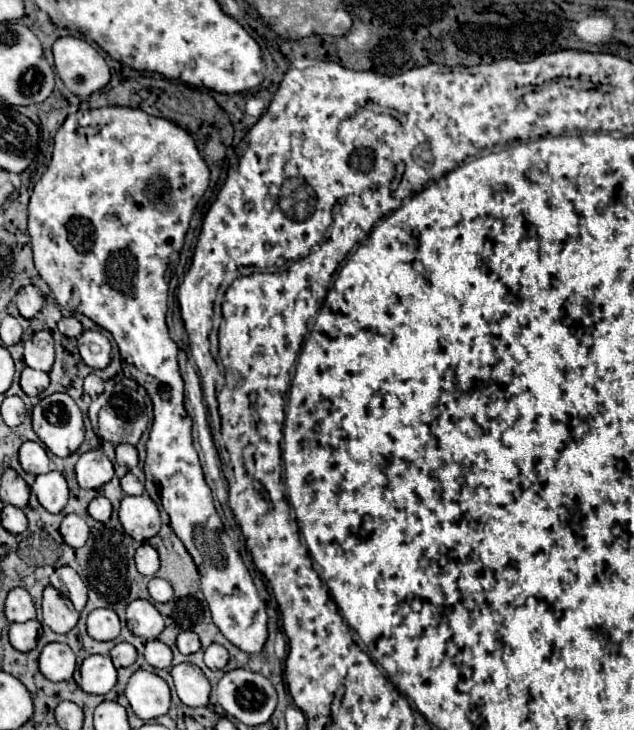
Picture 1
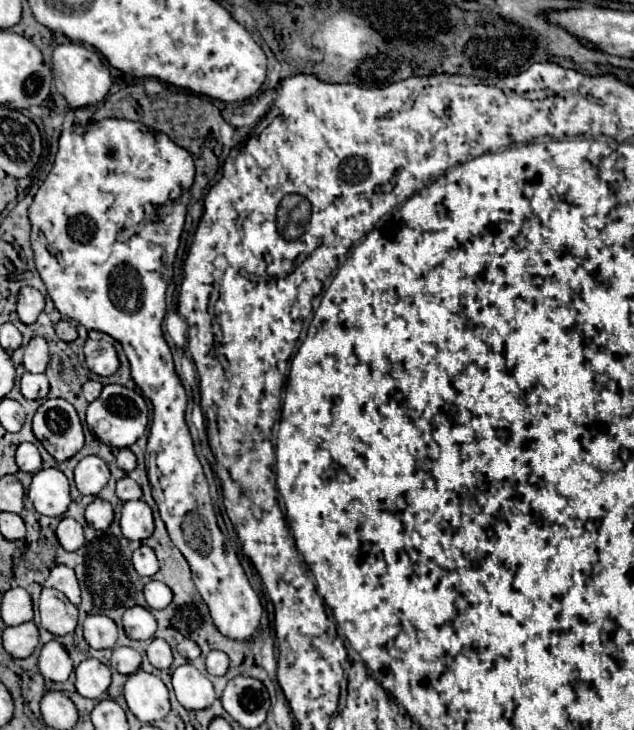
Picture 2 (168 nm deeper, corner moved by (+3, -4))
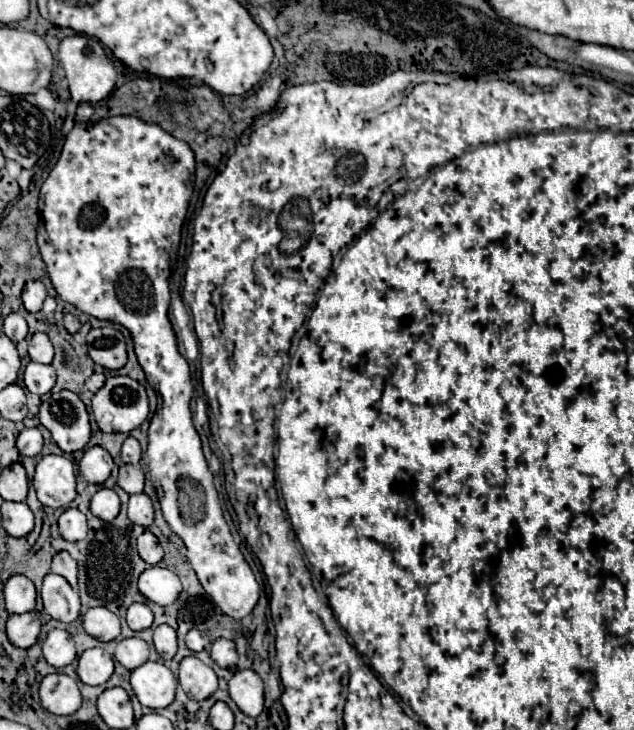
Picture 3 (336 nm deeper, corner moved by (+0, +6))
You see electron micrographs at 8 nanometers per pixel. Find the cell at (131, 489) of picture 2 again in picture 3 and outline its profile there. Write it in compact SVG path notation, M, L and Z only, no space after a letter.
M121 464L119 468L119 486L127 492L127 494L139 494L143 492L143 470L139 466L133 464Z

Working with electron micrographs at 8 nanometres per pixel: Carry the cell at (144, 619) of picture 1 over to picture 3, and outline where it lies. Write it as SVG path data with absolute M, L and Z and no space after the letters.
M131 604L127 608L127 624L135 632L151 628L151 624L153 624L153 612L151 612L151 608L147 604Z

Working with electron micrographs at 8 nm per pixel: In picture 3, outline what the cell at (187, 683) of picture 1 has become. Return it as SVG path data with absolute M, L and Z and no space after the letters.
M187 656L179 664L179 684L191 700L205 700L217 690L217 676L197 656Z

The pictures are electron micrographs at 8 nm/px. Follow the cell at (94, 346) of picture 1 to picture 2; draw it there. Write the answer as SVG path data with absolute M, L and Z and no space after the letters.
M88 340L84 346L84 356L88 368L98 376L112 376L120 366L116 348L104 340Z

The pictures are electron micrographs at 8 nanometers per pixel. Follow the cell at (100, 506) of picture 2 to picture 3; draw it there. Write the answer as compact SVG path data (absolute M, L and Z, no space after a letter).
M101 488L93 498L91 498L91 512L101 518L101 520L113 520L117 514L119 514L119 508L121 508L121 502L119 502L119 496L109 490L109 488Z

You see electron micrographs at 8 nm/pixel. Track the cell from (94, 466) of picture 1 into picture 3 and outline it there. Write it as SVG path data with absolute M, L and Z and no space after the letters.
M101 446L89 448L79 462L79 474L89 484L103 484L109 478L111 470L113 470L113 458Z

